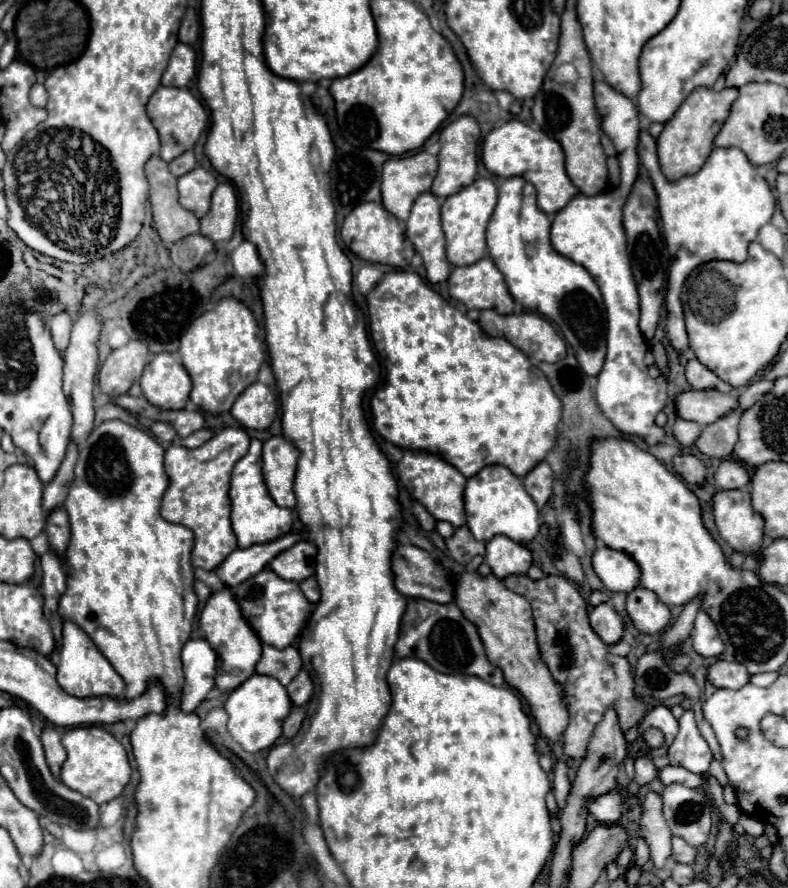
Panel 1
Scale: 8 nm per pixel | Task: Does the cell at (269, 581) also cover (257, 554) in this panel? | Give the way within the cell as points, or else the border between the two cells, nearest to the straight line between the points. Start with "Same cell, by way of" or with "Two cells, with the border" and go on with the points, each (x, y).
Two cells, with the border (233, 588), (236, 588), (246, 579), (257, 575), (262, 569), (268, 567)

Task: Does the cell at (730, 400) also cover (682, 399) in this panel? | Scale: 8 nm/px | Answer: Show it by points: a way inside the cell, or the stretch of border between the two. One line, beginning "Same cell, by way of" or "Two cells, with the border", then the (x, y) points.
Same cell, by way of (706, 404)

